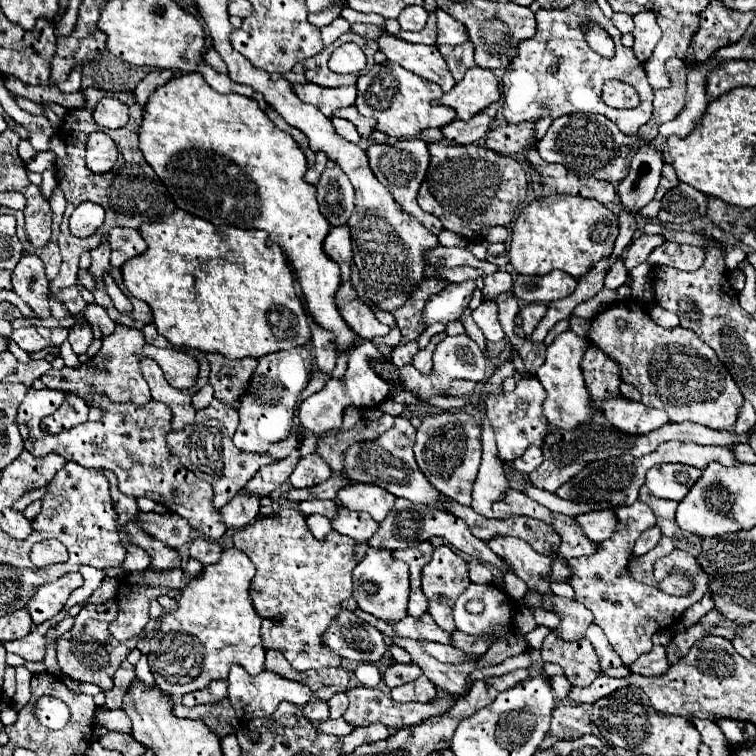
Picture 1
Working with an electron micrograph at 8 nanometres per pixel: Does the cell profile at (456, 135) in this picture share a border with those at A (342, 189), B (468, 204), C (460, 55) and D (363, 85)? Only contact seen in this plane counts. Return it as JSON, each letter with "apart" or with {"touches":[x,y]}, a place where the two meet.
{"A":"apart","B":{"touches":[461,144]},"C":"apart","D":{"touches":[447,123]}}

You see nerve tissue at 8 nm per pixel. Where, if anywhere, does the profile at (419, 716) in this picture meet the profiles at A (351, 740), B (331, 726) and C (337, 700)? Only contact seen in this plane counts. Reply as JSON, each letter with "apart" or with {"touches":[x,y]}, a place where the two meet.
{"A":{"touches":[375,722]},"B":{"touches":[348,722]},"C":{"touches":[348,703]}}

